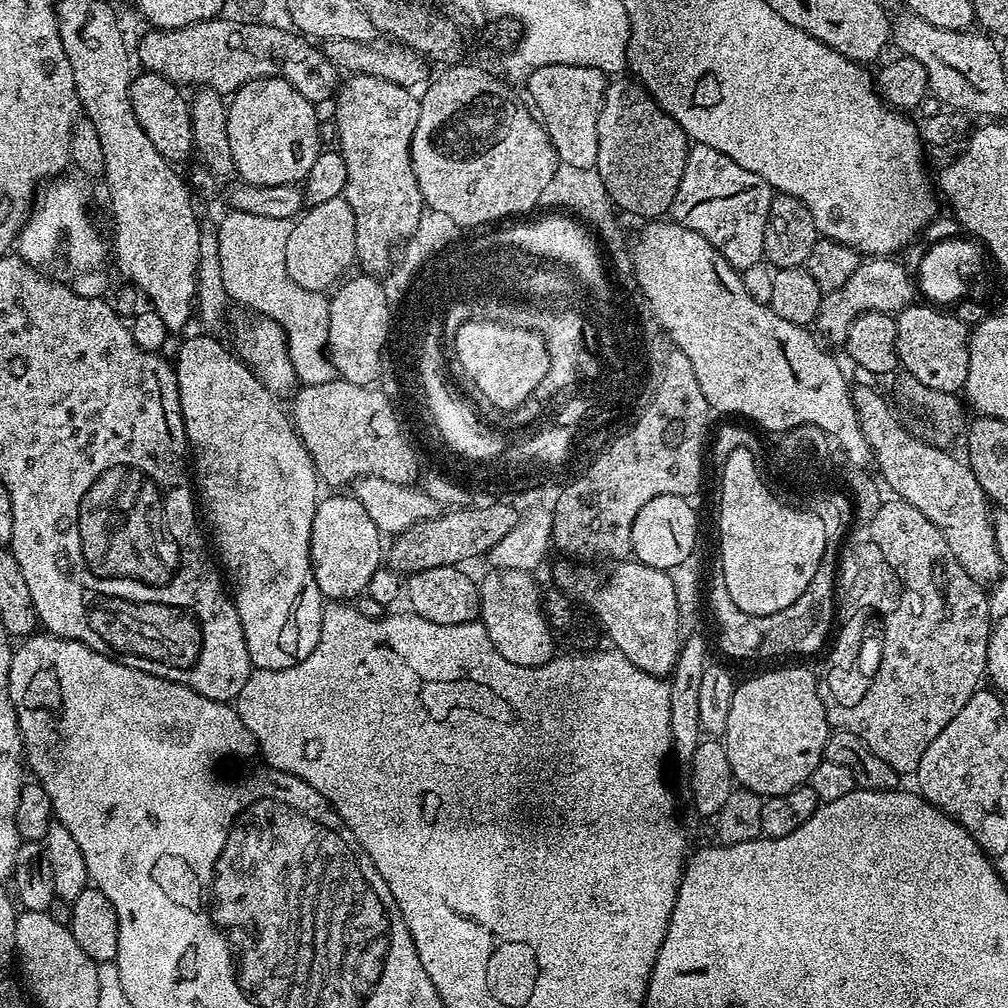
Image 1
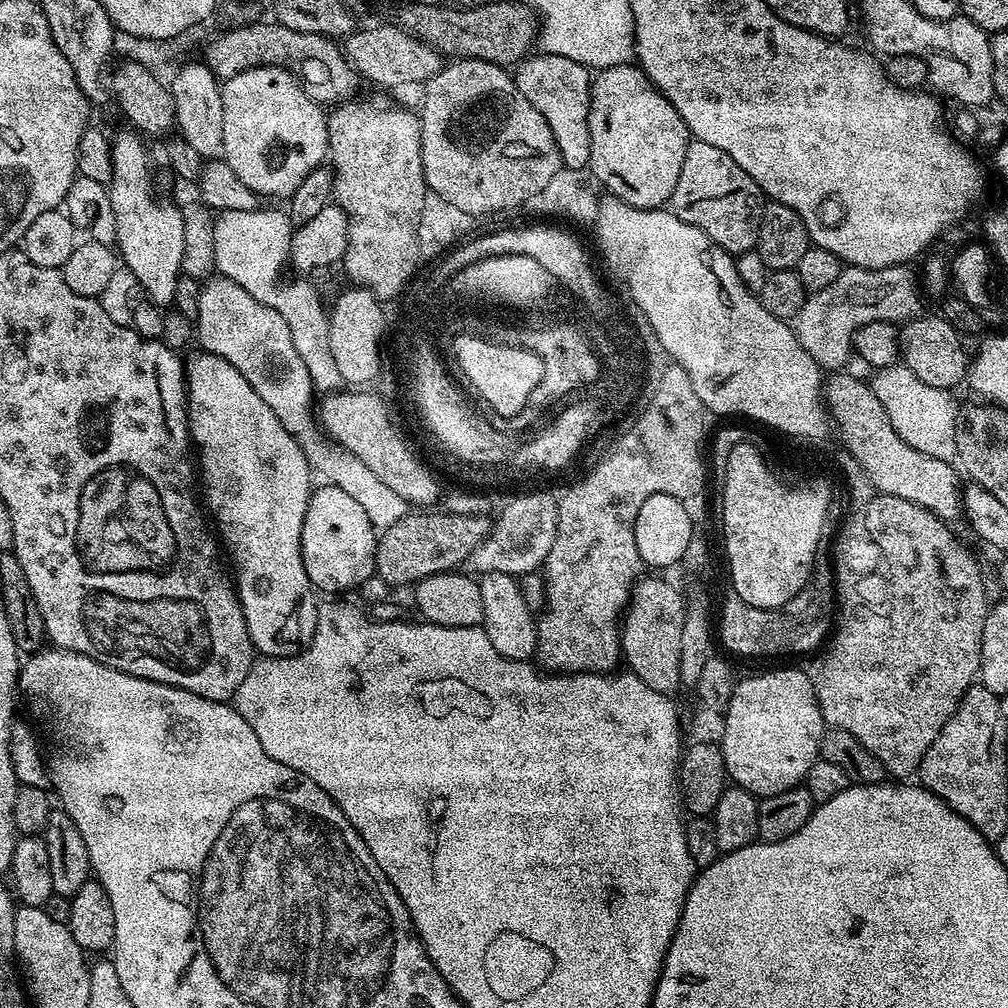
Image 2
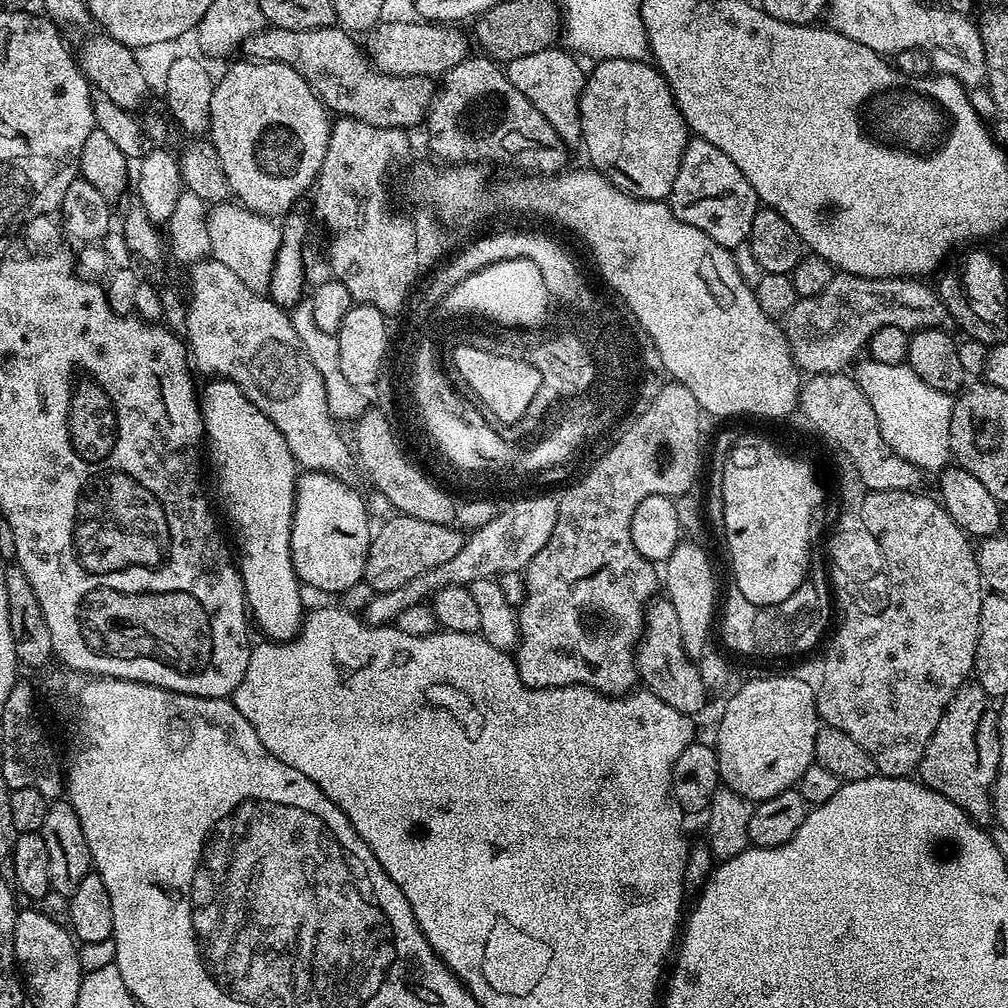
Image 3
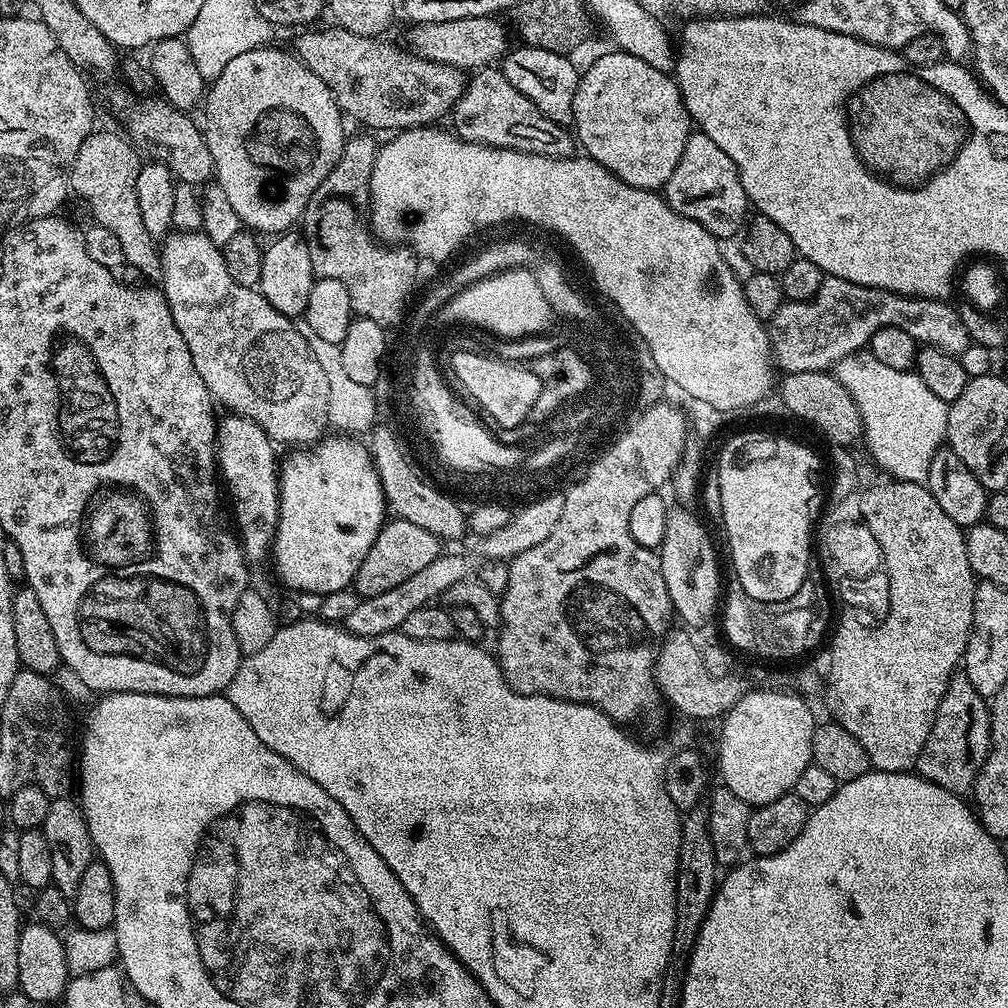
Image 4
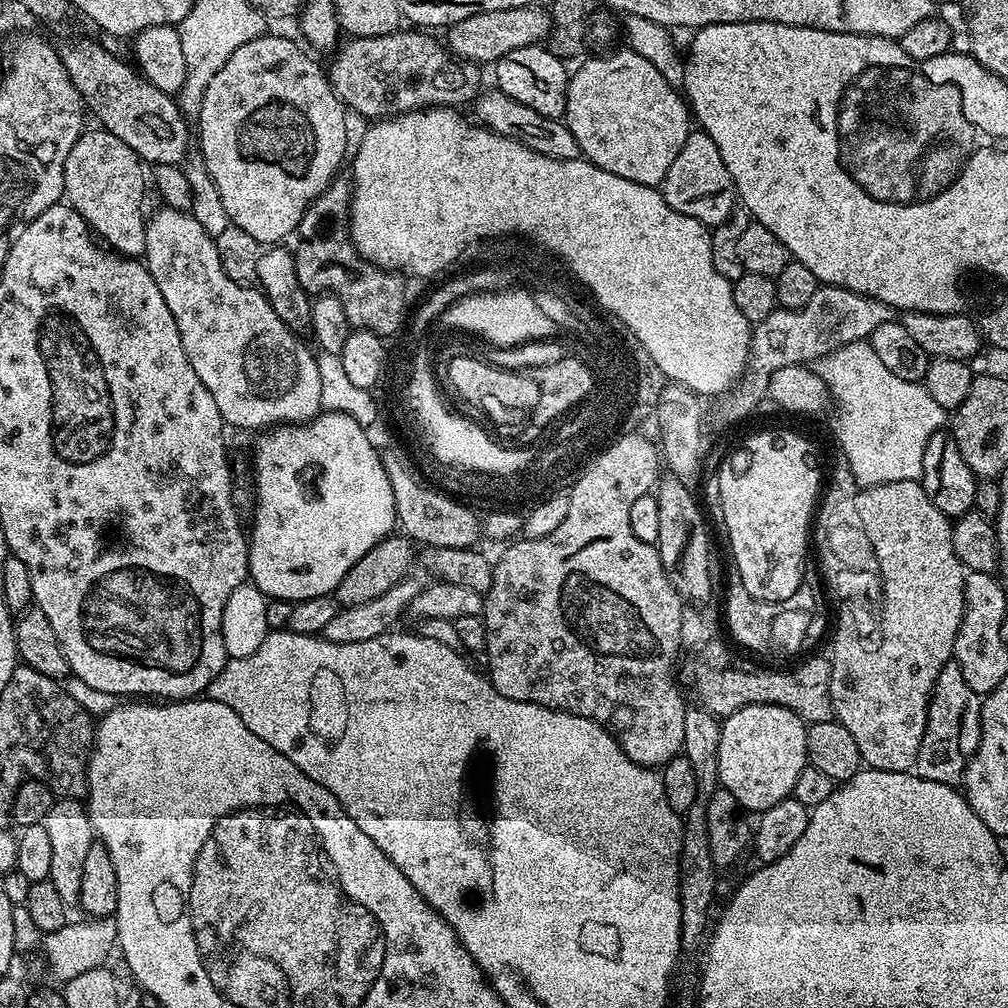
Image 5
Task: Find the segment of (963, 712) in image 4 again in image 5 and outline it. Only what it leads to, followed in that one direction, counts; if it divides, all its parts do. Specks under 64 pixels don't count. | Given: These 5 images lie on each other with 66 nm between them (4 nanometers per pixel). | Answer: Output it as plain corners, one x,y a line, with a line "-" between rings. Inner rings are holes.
950,662
942,666
942,674
938,674
928,698
926,730
922,734
922,746
918,746
915,775
922,780
950,785
955,785
963,777
967,764
978,750
982,734
981,701
981,697
966,686
959,664

